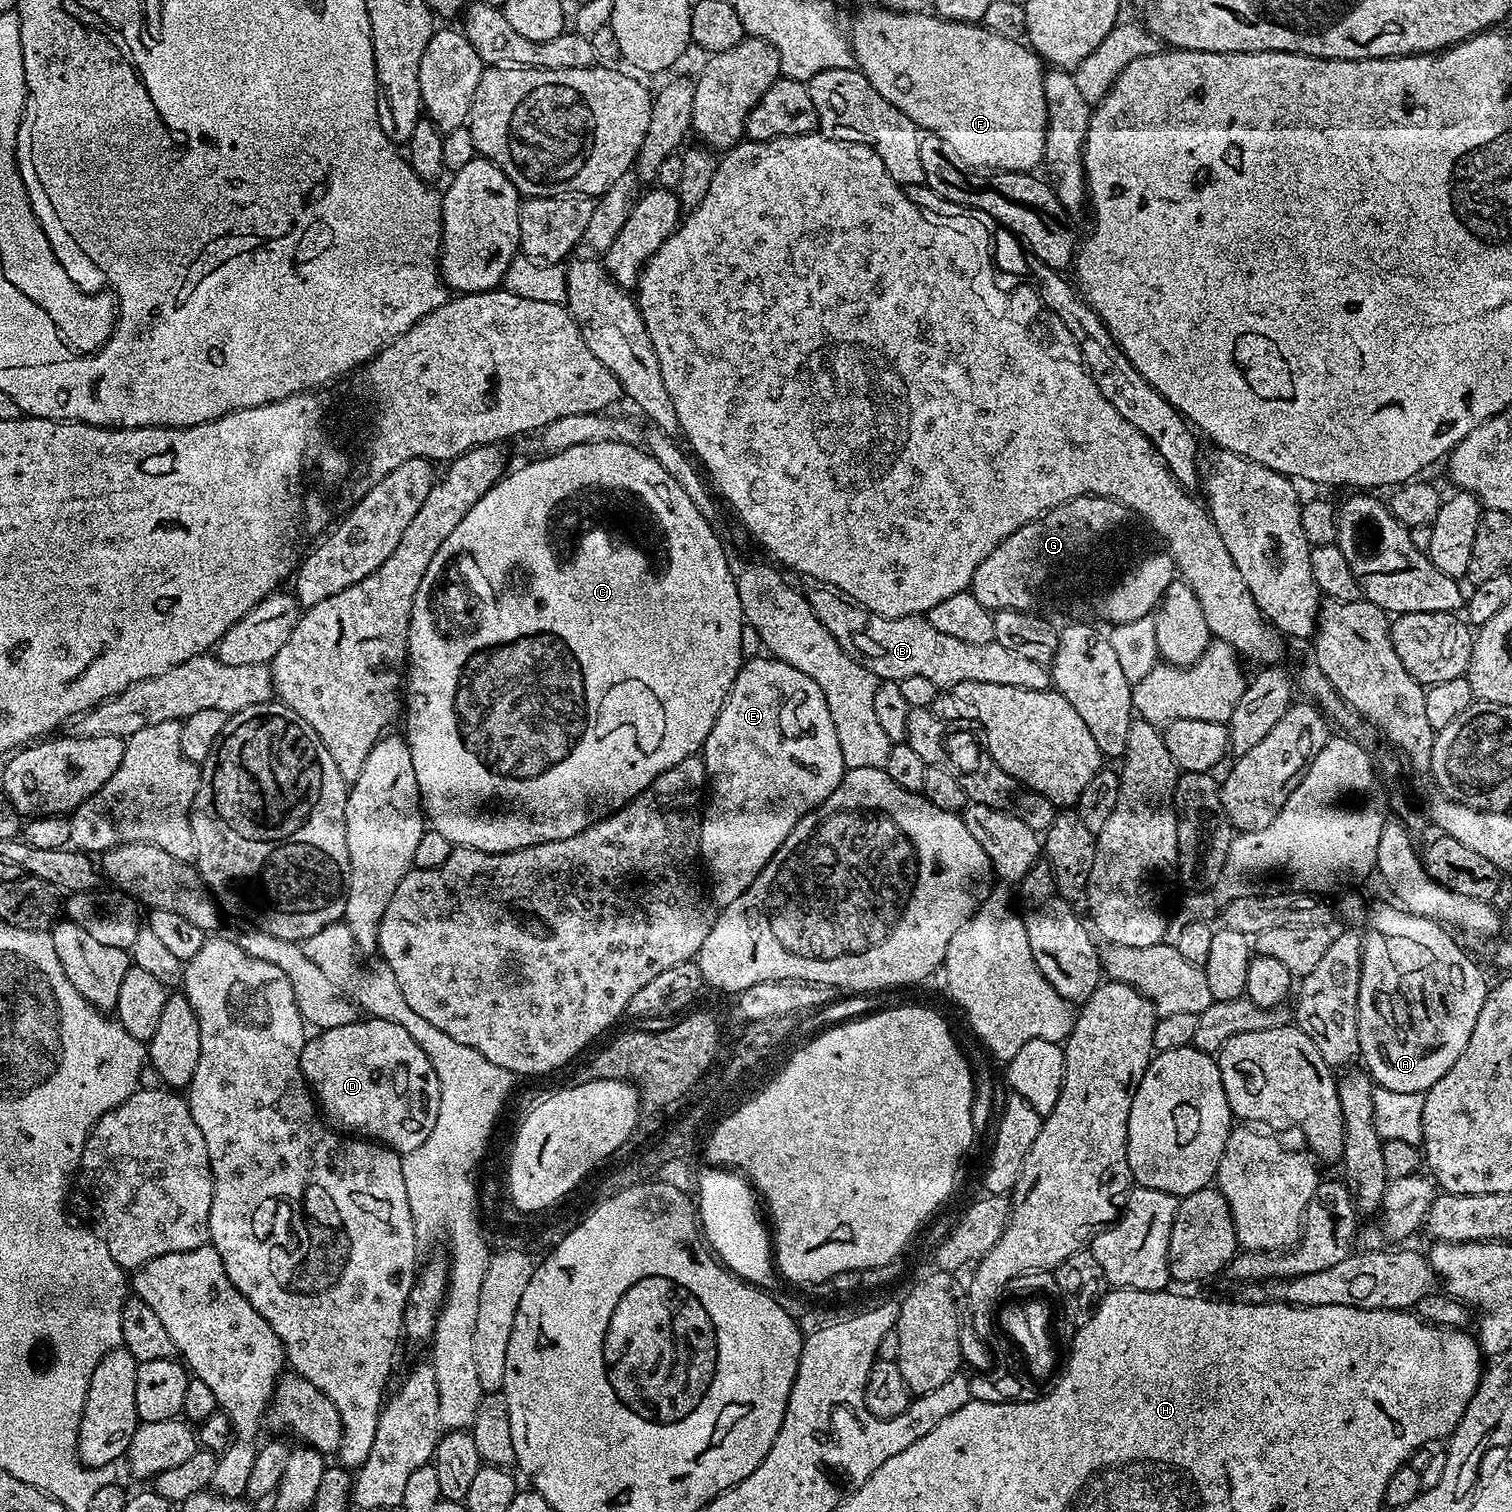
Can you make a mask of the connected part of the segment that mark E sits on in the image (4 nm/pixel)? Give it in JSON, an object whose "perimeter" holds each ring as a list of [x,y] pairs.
{"perimeter":[[[748,658],[741,663],[740,672],[734,678],[734,682],[728,691],[726,702],[710,730],[702,749],[702,759],[704,762],[704,775],[706,777],[706,788],[710,795],[702,808],[700,817],[700,856],[702,864],[708,867],[708,876],[712,879],[712,888],[710,884],[710,899],[717,909],[730,906],[734,898],[738,898],[758,878],[758,874],[770,862],[770,858],[790,838],[790,830],[798,826],[800,819],[808,812],[814,811],[823,800],[830,798],[834,790],[840,784],[840,780],[845,774],[844,759],[842,758],[842,746],[838,746],[838,734],[834,730],[834,722],[830,718],[830,710],[826,706],[826,700],[820,687],[802,670],[794,670],[785,660],[775,658]]]}

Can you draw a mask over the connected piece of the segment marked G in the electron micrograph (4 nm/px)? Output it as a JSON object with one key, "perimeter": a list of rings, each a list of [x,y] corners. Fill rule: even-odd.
{"perimeter":[[[1078,496],[1074,500],[1066,501],[1065,504],[1059,504],[1056,508],[1049,508],[1045,515],[1039,516],[1039,518],[1032,520],[1018,530],[1014,530],[1014,534],[1010,534],[1010,538],[1006,538],[999,544],[988,555],[986,562],[982,562],[982,566],[978,566],[970,585],[972,596],[982,606],[996,612],[1023,612],[1025,614],[1053,612],[1056,616],[1073,616],[1071,619],[1076,622],[1096,622],[1092,620],[1101,620],[1102,623],[1108,624],[1107,626],[1129,624],[1135,620],[1145,619],[1159,605],[1164,592],[1172,584],[1174,565],[1172,557],[1168,555],[1167,551],[1151,552],[1148,548],[1140,548],[1136,552],[1135,546],[1128,544],[1127,538],[1124,537],[1124,523],[1127,522],[1128,516],[1130,517],[1129,509],[1125,508],[1119,500],[1113,500],[1110,496]]]}

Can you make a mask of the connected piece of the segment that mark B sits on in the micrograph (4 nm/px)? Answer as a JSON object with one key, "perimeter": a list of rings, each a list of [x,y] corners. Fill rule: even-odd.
{"perimeter":[[[873,615],[868,625],[856,636],[856,648],[864,667],[869,668],[880,680],[897,682],[910,678],[908,672],[916,672],[918,678],[930,678],[937,689],[958,686],[958,682],[991,682],[994,685],[1010,685],[1030,690],[1045,690],[1050,684],[1050,672],[1045,665],[1004,647],[999,641],[980,643],[962,642],[942,630],[930,626],[927,615],[886,618]]]}

